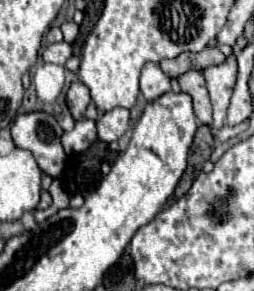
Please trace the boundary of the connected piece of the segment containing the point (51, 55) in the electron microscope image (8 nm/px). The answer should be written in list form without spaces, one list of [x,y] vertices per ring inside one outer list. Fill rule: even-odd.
[[[61,41],[61,43],[51,43],[45,47],[43,51],[43,61],[47,63],[57,63],[57,65],[65,65],[65,61],[71,57],[71,45]]]

